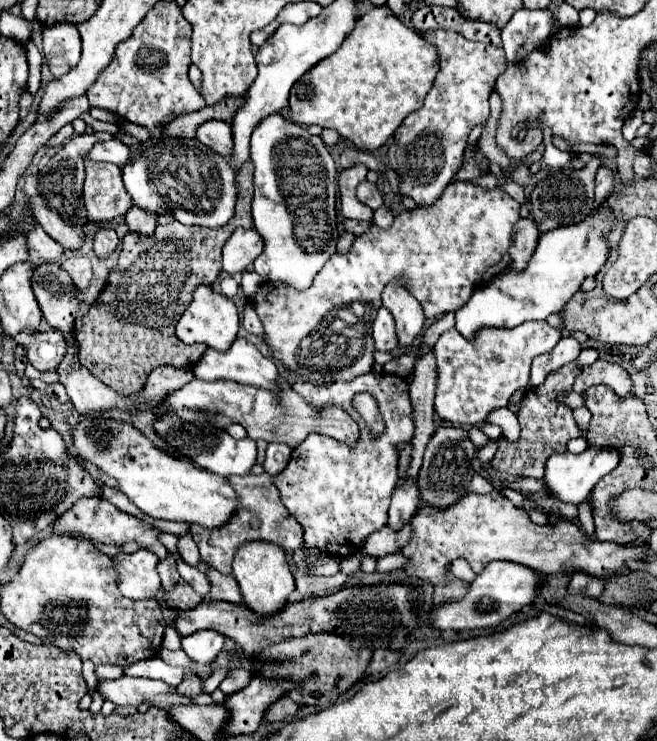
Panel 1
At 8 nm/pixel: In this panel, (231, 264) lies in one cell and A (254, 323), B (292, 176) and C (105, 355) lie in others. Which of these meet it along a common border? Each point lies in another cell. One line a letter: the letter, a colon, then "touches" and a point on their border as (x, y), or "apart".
A: apart
B: touches (262, 245)
C: touches (225, 242)

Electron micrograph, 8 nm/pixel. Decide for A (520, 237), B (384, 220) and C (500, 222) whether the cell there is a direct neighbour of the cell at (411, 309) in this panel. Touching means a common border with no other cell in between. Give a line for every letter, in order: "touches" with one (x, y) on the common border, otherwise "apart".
A: apart
B: apart
C: touches (406, 291)

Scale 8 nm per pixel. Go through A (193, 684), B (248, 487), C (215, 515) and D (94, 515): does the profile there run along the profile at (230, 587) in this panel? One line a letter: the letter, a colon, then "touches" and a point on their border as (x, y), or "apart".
A: apart
B: touches (219, 571)
C: apart
D: apart

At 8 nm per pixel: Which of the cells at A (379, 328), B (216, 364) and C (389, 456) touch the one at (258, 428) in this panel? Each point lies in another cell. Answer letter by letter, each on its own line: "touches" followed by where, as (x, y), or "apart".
A: apart
B: touches (240, 382)
C: touches (321, 407)

